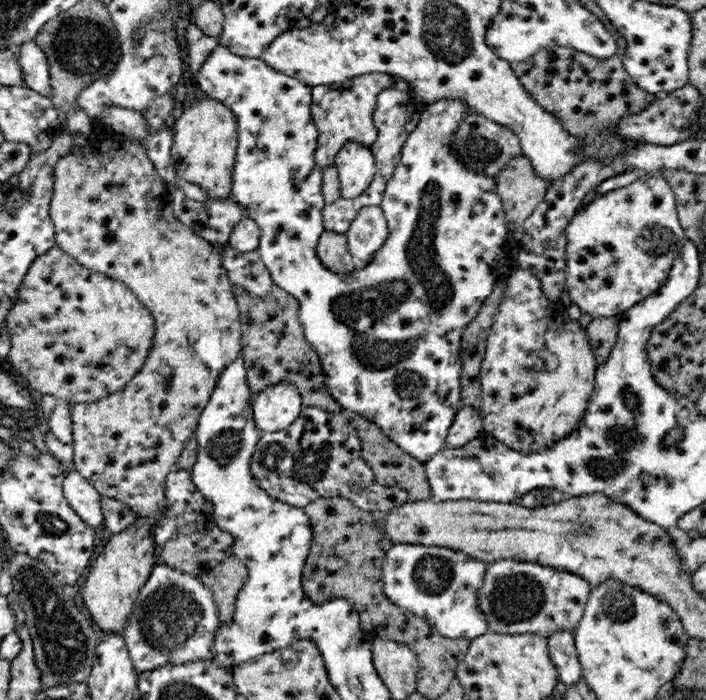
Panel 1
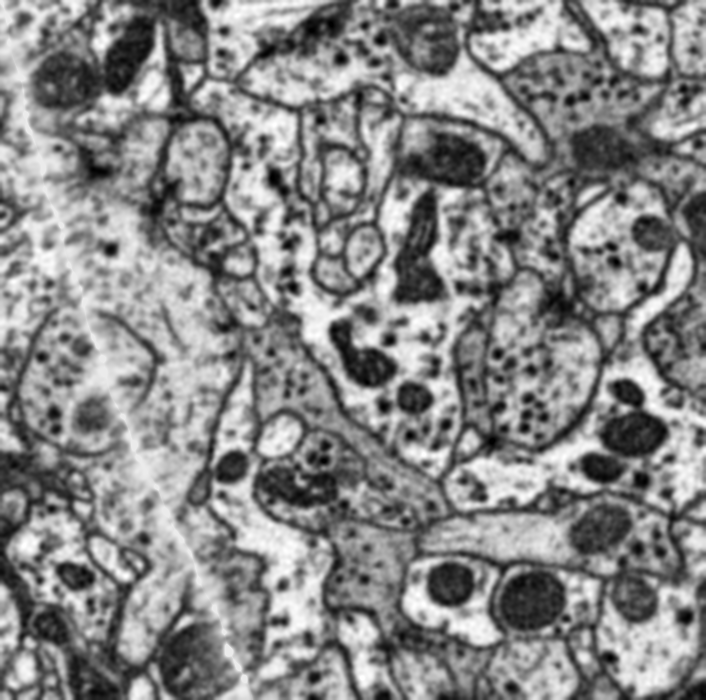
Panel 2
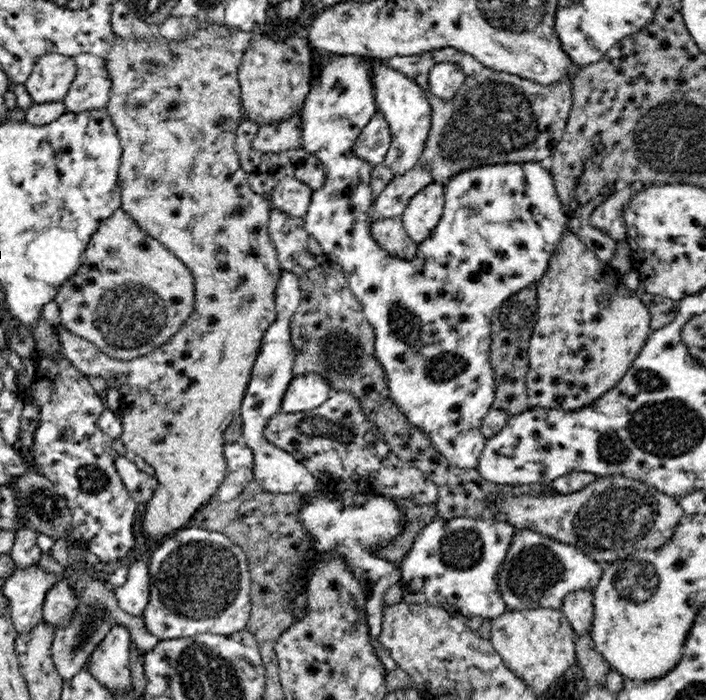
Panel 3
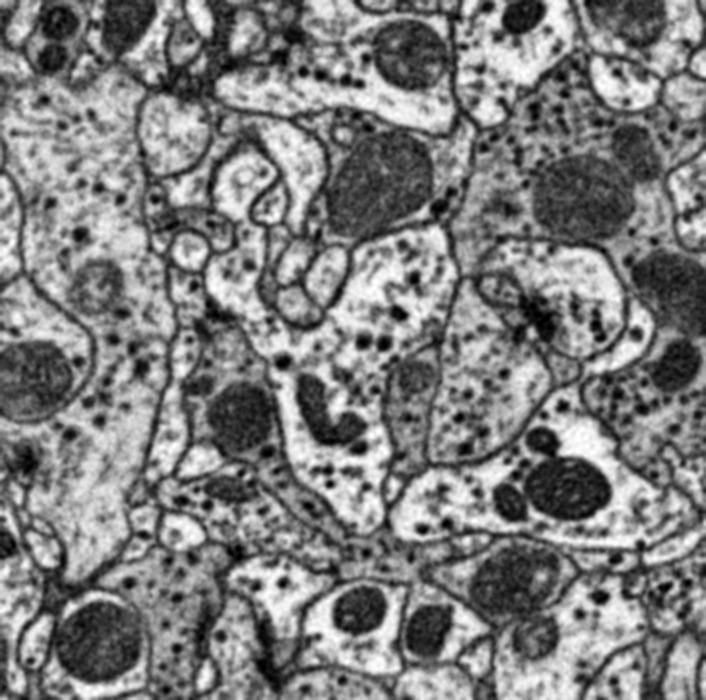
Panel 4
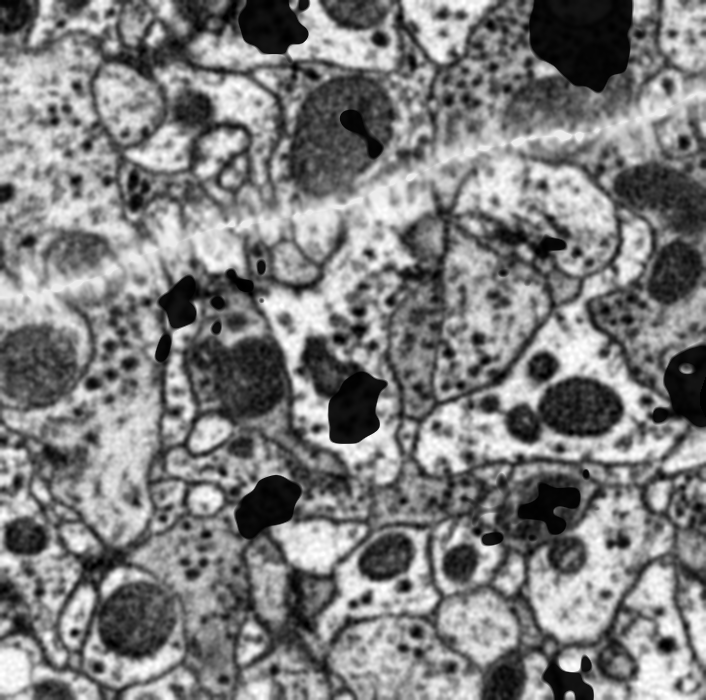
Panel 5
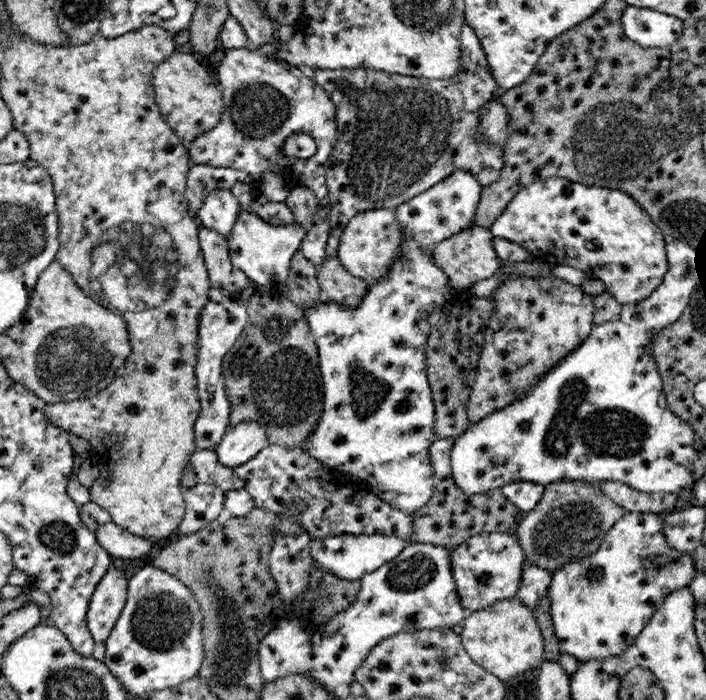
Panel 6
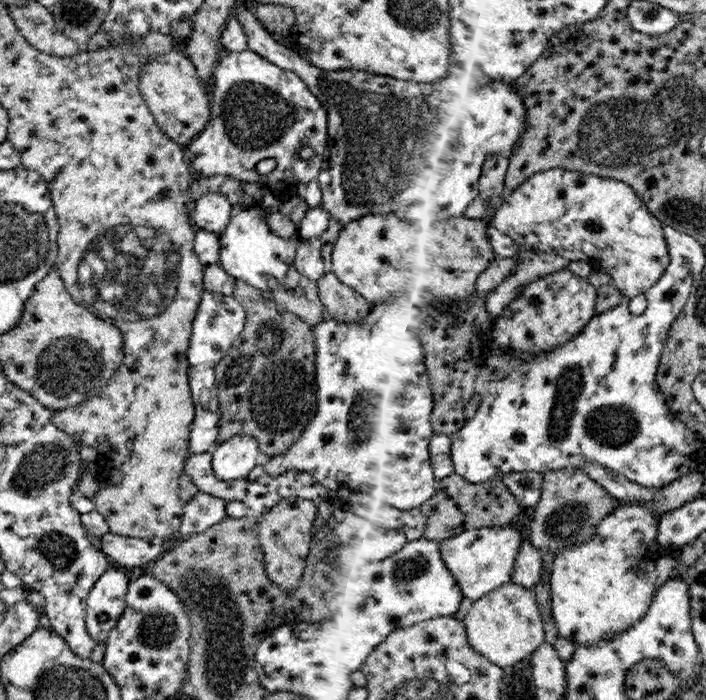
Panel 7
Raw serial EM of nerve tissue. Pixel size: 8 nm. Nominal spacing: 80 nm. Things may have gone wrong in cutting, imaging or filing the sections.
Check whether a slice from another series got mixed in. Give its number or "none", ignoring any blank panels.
none

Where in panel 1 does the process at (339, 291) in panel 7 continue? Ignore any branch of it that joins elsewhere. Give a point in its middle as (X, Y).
(333, 250)

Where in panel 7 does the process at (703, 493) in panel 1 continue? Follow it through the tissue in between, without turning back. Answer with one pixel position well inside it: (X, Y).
(603, 406)

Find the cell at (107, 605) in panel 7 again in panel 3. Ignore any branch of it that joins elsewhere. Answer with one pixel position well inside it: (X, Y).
(134, 597)

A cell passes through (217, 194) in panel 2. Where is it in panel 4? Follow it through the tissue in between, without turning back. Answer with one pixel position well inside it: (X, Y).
(176, 134)

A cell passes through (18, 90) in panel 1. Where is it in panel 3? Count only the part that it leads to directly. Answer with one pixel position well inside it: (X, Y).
(91, 91)

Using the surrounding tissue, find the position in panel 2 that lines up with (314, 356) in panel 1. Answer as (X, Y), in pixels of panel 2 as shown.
(320, 376)

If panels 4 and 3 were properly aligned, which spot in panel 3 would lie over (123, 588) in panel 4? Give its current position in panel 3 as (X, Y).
(220, 527)

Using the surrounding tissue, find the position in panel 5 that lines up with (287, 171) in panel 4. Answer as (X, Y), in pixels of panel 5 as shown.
(253, 131)

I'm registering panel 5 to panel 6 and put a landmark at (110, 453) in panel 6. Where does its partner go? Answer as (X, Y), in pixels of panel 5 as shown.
(75, 455)

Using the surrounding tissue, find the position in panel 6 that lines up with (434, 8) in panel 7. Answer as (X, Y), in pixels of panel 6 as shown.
(436, 1)

